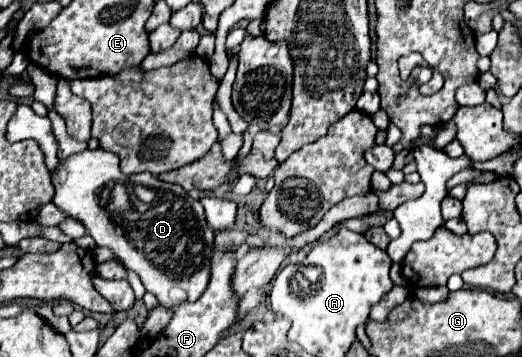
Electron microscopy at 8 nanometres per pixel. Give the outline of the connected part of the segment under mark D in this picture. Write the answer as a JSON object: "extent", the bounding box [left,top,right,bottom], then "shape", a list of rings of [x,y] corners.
{"extent":[50,150,214,306],"shape":[[[84,150],[60,160],[58,168],[50,176],[54,186],[52,202],[64,210],[68,218],[84,224],[86,232],[96,240],[98,246],[110,248],[126,268],[134,270],[148,292],[152,292],[162,306],[170,306],[170,292],[174,288],[186,292],[188,302],[196,302],[208,286],[210,258],[214,250],[214,230],[204,218],[204,208],[198,200],[190,198],[180,186],[158,180],[156,176],[132,174],[126,176],[118,168],[118,156],[106,150]]]}

